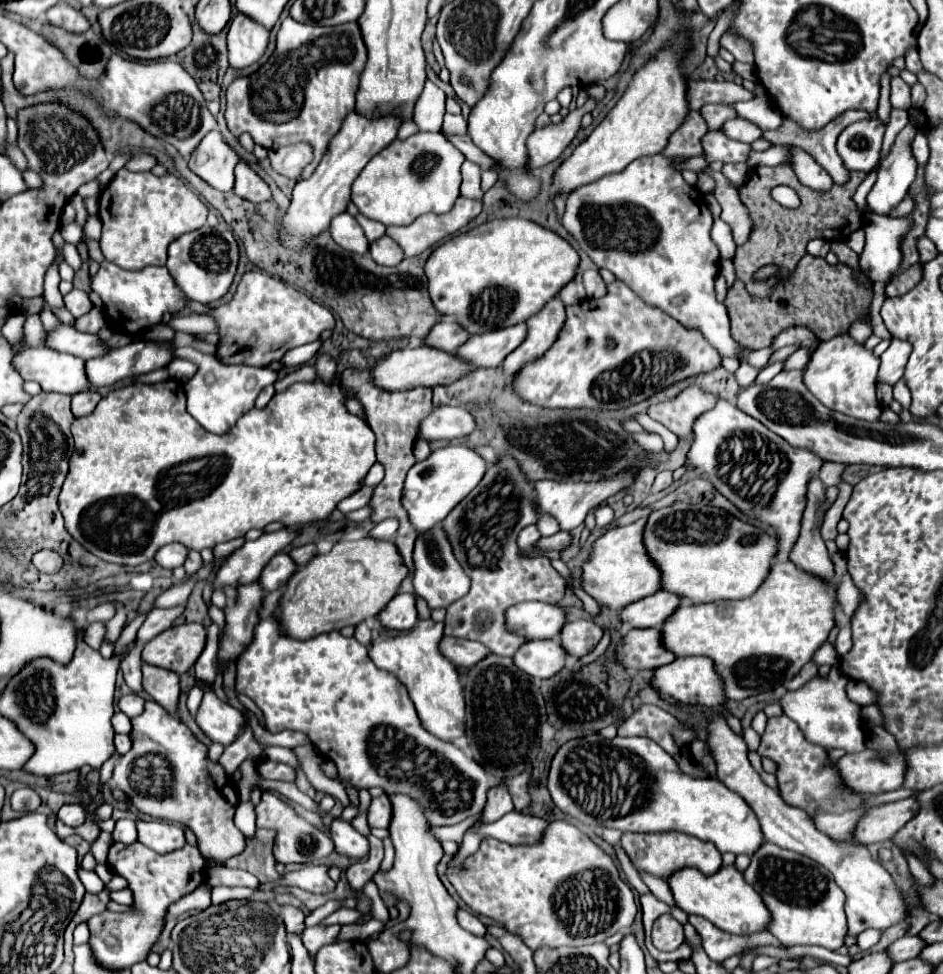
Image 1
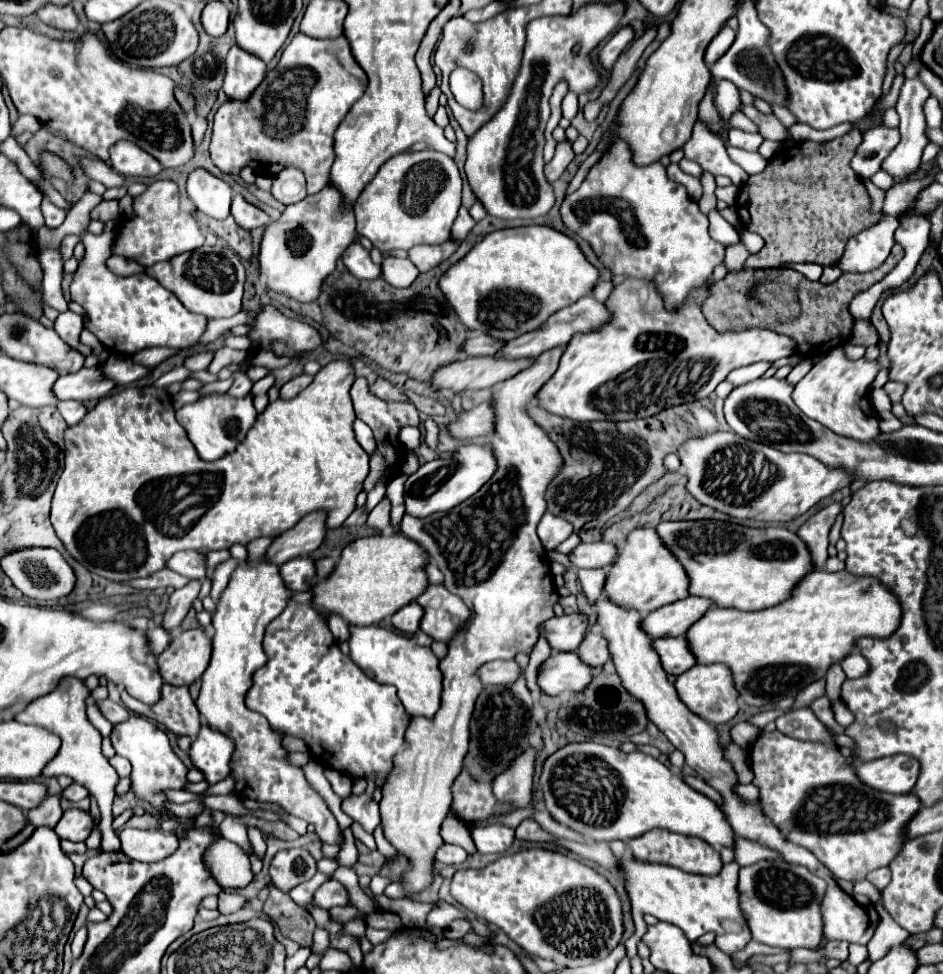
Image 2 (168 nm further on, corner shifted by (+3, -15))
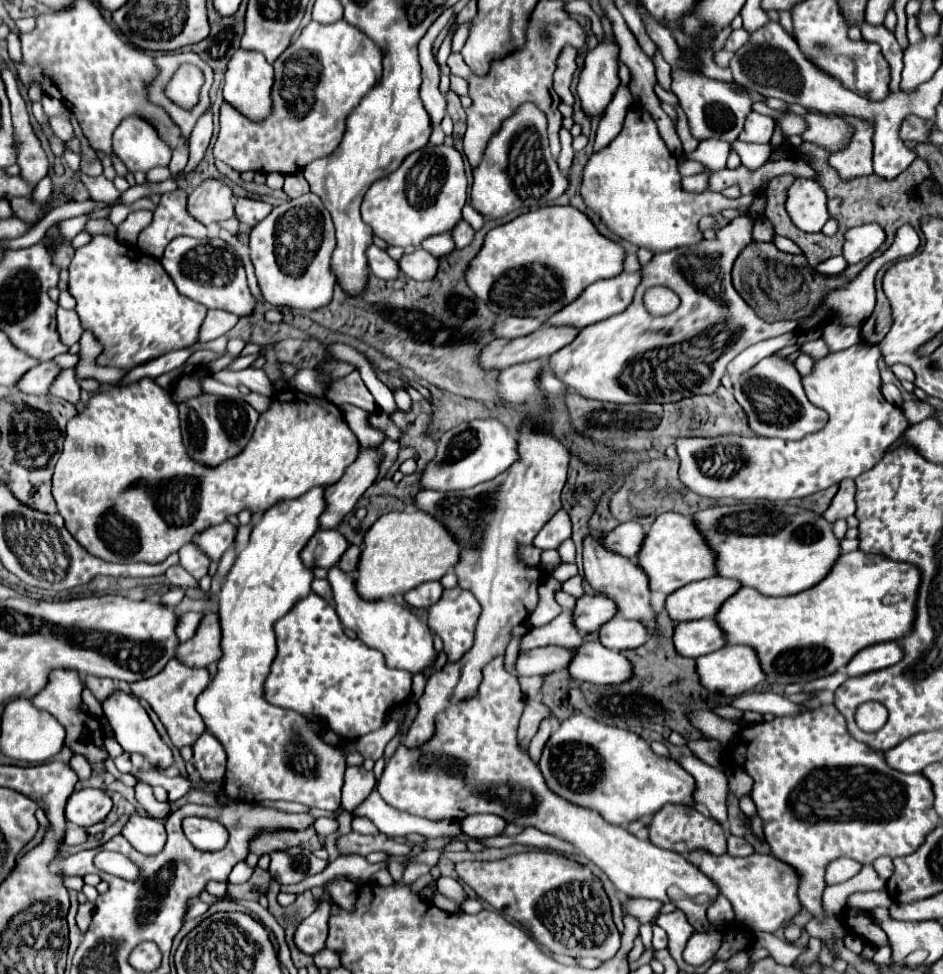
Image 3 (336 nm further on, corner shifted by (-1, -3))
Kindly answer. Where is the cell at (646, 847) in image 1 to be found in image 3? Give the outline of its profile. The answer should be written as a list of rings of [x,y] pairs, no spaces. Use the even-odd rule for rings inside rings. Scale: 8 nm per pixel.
[[[665,804],[653,816],[649,838],[659,848],[673,850],[679,854],[687,854],[687,852],[697,850],[697,848],[705,848],[711,854],[725,854],[727,852],[727,838],[725,838],[723,826],[717,820],[699,814],[695,808],[683,808],[683,804]]]

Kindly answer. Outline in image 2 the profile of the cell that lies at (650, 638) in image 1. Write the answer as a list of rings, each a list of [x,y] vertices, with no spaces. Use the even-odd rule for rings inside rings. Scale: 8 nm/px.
[[[683,636],[679,638],[657,638],[653,640],[653,648],[661,658],[663,670],[669,676],[679,676],[691,666],[695,666],[695,658],[687,646],[687,640]]]

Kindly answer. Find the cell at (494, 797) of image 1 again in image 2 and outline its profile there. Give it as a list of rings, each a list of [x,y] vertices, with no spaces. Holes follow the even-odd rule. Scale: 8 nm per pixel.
[[[529,750],[513,760],[513,764],[493,780],[493,794],[499,804],[513,808],[525,808],[531,802],[533,788],[533,758],[535,750]]]

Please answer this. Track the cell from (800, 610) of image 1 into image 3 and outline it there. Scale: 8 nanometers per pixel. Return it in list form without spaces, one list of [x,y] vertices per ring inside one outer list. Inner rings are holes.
[[[855,550],[849,554],[841,554],[835,562],[835,568],[819,584],[805,592],[785,598],[771,598],[759,594],[755,588],[741,588],[721,606],[721,610],[717,612],[717,622],[723,626],[729,644],[749,644],[757,650],[769,682],[809,682],[845,668],[847,662],[867,646],[907,636],[915,624],[915,602],[919,584],[921,572],[915,564],[895,562],[879,554]]]

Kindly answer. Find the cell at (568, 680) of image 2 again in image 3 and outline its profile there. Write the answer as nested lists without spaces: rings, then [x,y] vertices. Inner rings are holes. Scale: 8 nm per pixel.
[[[587,642],[575,652],[569,674],[579,682],[623,684],[623,680],[631,678],[631,662],[621,652],[609,650],[601,642]]]

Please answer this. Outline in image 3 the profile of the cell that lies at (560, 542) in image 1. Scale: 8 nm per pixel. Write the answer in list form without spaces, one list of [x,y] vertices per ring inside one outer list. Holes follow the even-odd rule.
[[[625,522],[615,530],[607,532],[603,542],[607,544],[607,548],[611,548],[613,552],[625,558],[637,558],[639,548],[643,544],[643,536],[645,536],[645,530],[639,522]]]

